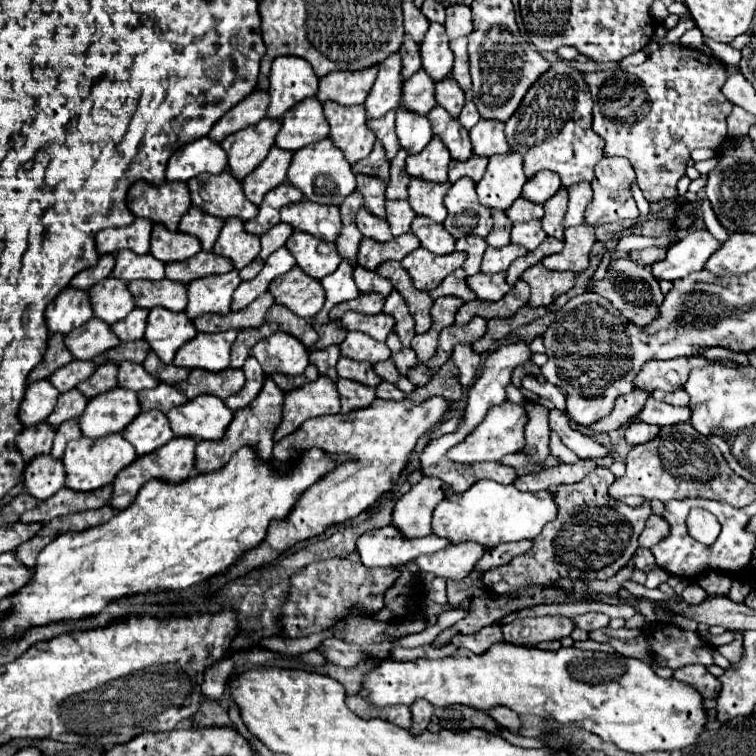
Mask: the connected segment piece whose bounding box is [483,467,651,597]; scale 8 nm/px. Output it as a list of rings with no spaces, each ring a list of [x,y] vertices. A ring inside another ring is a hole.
[[[597,467],[575,485],[557,485],[553,491],[557,503],[557,519],[549,521],[541,535],[533,539],[533,547],[515,555],[511,563],[483,573],[483,585],[495,595],[517,597],[521,589],[535,585],[553,587],[559,579],[609,579],[637,549],[637,539],[645,527],[651,507],[645,503],[637,509],[609,497],[607,489],[615,481],[609,467]]]

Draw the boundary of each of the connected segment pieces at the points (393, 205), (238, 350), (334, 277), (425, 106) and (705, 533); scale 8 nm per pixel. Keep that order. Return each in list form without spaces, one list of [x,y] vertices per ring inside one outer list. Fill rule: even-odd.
[[[393,199],[393,201],[387,201],[385,207],[387,207],[387,221],[391,225],[393,237],[399,237],[403,233],[409,233],[411,223],[413,223],[413,219],[417,215],[411,209],[409,201],[407,199]]]
[[[265,323],[265,325],[257,327],[257,329],[251,327],[251,329],[239,331],[239,335],[237,335],[237,339],[235,339],[233,347],[231,347],[231,367],[241,367],[243,361],[249,357],[251,347],[253,347],[257,341],[261,341],[263,337],[273,335],[277,329],[279,329],[279,325],[275,325],[275,323]]]
[[[343,261],[337,267],[337,271],[333,271],[331,275],[321,279],[323,289],[327,293],[327,301],[325,301],[325,307],[321,309],[321,313],[315,317],[315,321],[319,321],[319,323],[329,321],[329,311],[331,311],[333,305],[355,299],[359,295],[359,289],[357,289],[357,285],[353,281],[353,269],[355,267],[349,261]]]
[[[419,69],[405,81],[401,105],[415,113],[427,115],[431,107],[435,107],[435,103],[435,81],[423,69]]]
[[[693,509],[687,517],[689,534],[703,544],[713,544],[717,539],[717,519],[701,509]]]

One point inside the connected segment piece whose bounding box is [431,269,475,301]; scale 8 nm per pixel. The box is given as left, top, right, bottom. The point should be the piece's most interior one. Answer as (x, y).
(454, 284)

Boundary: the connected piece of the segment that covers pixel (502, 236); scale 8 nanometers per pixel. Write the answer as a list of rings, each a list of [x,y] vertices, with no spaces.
[[[493,209],[493,219],[495,219],[495,225],[493,225],[491,233],[487,235],[487,243],[491,247],[509,245],[511,243],[511,225],[513,225],[513,221],[499,209]]]

